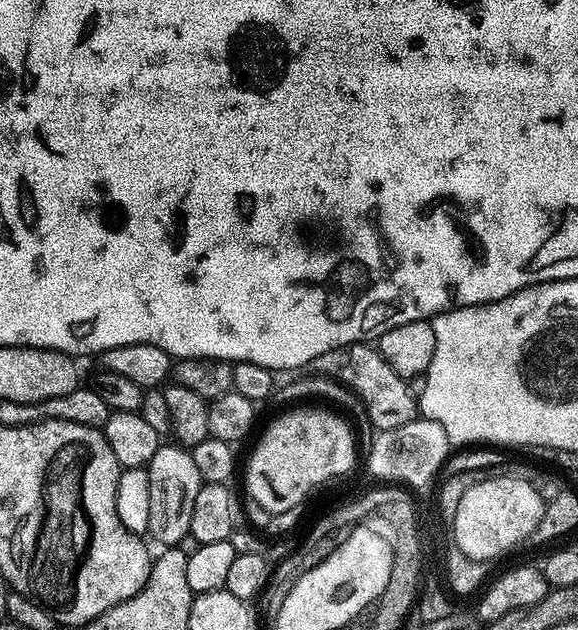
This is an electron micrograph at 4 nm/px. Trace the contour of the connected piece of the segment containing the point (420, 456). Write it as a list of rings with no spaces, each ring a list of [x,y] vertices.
[[[425,419],[409,421],[404,423],[404,427],[381,430],[377,436],[370,445],[370,458],[367,461],[365,458],[365,468],[367,465],[371,475],[382,481],[396,481],[392,483],[401,483],[411,490],[424,488],[441,471],[446,456],[452,450],[452,442],[444,427],[440,427],[440,423]]]

